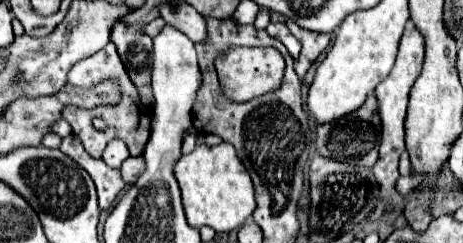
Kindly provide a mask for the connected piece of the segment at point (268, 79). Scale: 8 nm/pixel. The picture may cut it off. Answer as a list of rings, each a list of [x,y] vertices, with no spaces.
[[[237,47],[237,49],[229,49],[227,55],[221,55],[215,63],[217,67],[217,75],[221,81],[221,89],[223,93],[237,103],[255,99],[263,93],[269,93],[273,89],[277,89],[281,85],[283,79],[283,71],[285,71],[285,61],[281,57],[281,53],[273,47]]]

